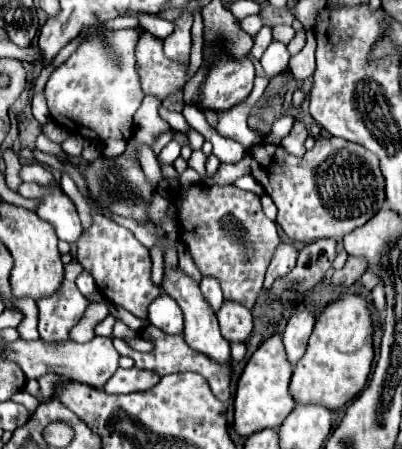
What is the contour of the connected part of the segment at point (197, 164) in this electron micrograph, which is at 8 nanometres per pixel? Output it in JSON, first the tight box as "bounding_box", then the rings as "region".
{"bounding_box":[189,152,207,180],"region":[[[193,152],[191,154],[191,158],[189,158],[189,166],[195,170],[195,172],[199,172],[199,176],[201,176],[201,180],[207,180],[207,174],[205,174],[205,154],[203,152]]]}

